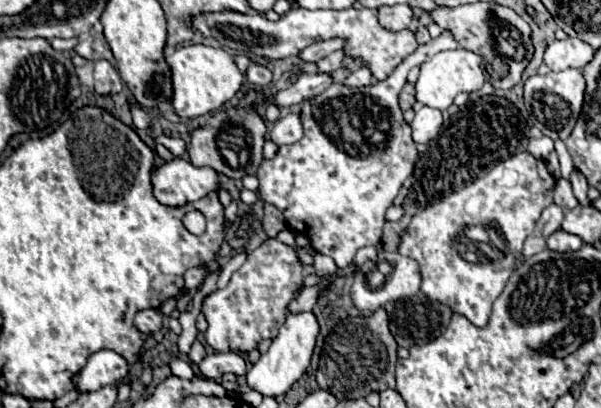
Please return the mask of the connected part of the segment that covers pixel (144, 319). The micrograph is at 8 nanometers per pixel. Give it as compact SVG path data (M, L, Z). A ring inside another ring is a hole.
M145 309L139 311L135 317L135 327L147 335L153 335L163 325L163 313L159 309Z

